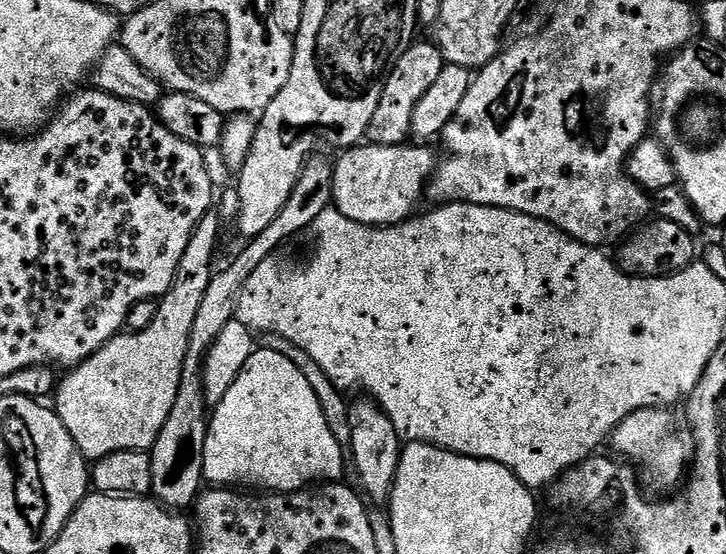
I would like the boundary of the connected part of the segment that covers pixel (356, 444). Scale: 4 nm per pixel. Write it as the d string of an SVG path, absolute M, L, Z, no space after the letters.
M363 398L364 400L356 400L348 408L348 440L346 436L346 444L350 449L350 464L356 467L356 476L360 479L358 488L361 493L369 501L373 500L373 505L387 505L392 487L394 486L394 478L398 474L398 462L402 451L402 438L398 434L398 430L394 430L394 422L390 422L390 418L380 408L380 405L371 398Z

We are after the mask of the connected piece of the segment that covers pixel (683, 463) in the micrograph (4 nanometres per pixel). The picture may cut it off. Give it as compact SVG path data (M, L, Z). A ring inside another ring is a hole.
M647 408L630 414L630 418L623 420L612 431L610 444L613 444L619 455L625 461L633 465L644 467L643 479L653 484L656 488L670 488L674 484L681 483L685 477L686 469L690 464L690 452L684 449L680 441L680 428L682 432L682 420L668 408ZM624 455L624 456L623 456ZM681 478L681 480L680 480ZM680 480L680 481L679 481Z

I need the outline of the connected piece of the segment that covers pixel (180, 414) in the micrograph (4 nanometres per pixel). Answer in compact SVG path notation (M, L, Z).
M320 158L309 159L304 165L290 198L286 198L286 206L282 206L282 214L278 214L278 218L274 218L274 222L270 222L270 226L262 230L262 234L251 237L245 243L248 245L221 272L220 269L213 271L210 286L206 286L206 298L202 298L202 303L198 306L198 314L194 317L194 326L190 330L188 353L182 366L178 398L174 398L174 410L170 410L170 418L166 418L166 426L162 426L150 450L151 495L169 510L191 509L205 483L204 447L208 433L210 405L208 399L204 397L204 360L215 344L218 334L222 334L222 329L236 319L236 307L238 298L242 298L242 286L246 286L250 274L254 274L254 269L260 263L273 259L279 253L276 251L291 236L296 236L299 232L307 233L318 218L318 214L333 207L333 165L329 161L327 164L324 160L316 159Z

